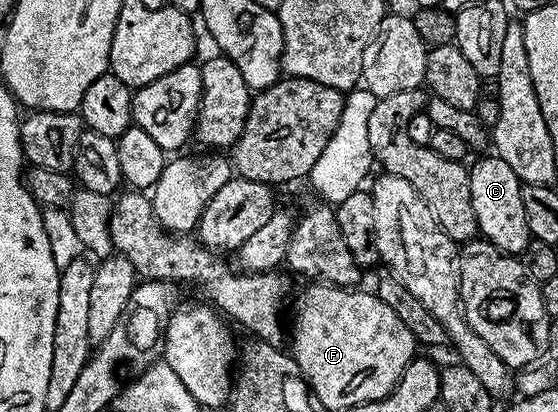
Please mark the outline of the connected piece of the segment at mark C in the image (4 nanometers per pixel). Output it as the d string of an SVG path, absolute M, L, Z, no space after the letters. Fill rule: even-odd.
M486 156L477 157L480 159L474 164L471 163L468 171L470 204L474 204L474 216L478 220L478 231L482 235L483 241L494 244L499 250L503 250L505 254L523 255L530 235L526 224L526 208L522 208L521 180L518 176L514 176L514 168L510 168L510 164L506 164L506 160L495 156L482 157Z

